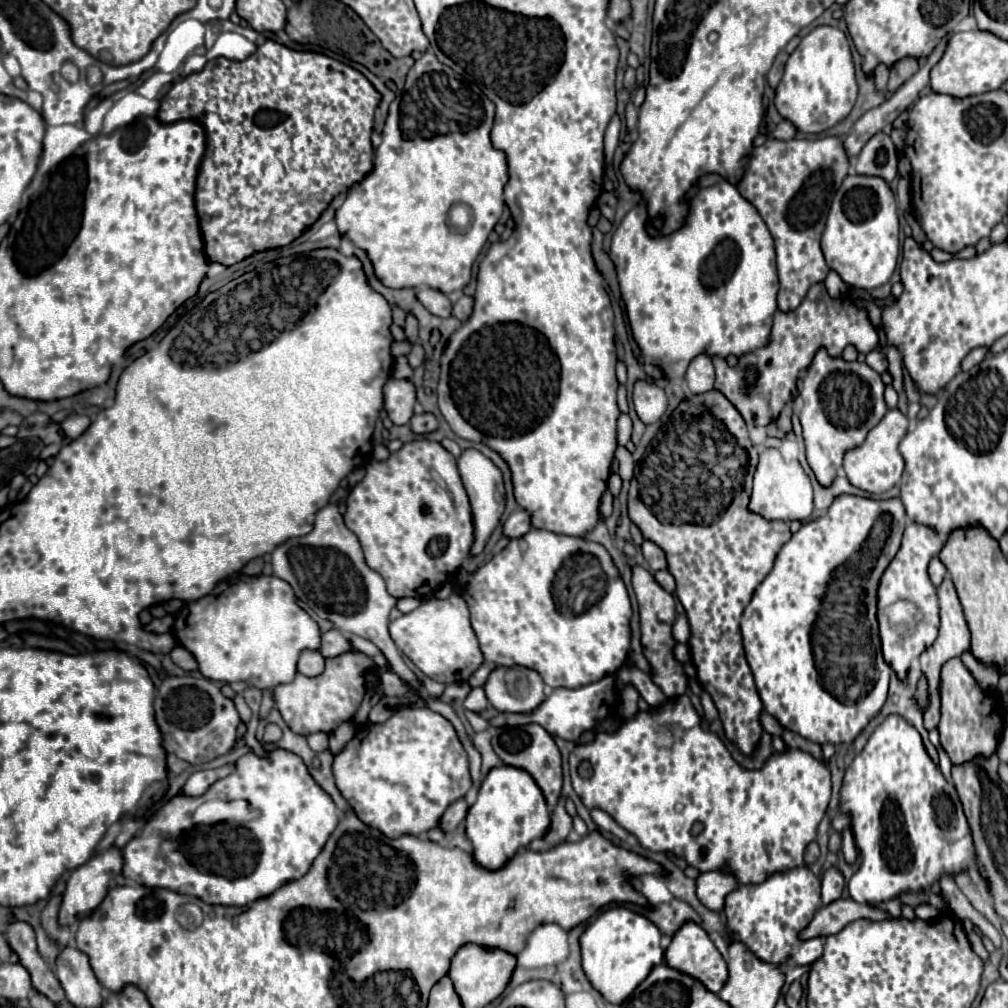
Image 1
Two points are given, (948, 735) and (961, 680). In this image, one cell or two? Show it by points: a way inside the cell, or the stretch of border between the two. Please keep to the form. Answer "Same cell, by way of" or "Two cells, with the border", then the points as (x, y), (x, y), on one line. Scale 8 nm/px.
Same cell, by way of (947, 707)

